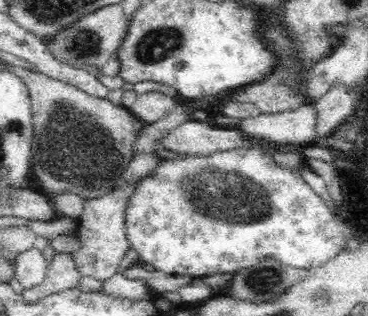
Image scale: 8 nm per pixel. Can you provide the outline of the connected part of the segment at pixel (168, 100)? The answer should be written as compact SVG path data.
M150 91L137 95L137 100L130 112L144 124L152 123L165 118L169 112L173 112L177 101L178 98L171 98L171 96L158 91Z

